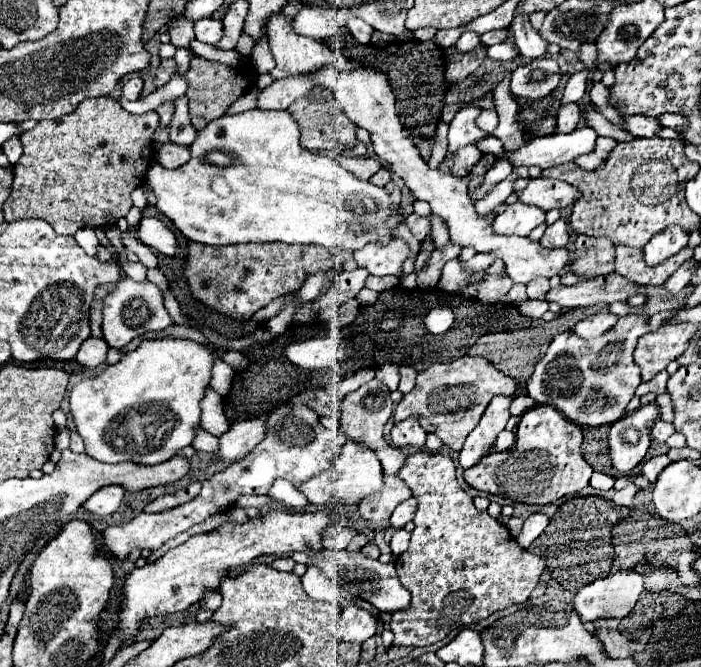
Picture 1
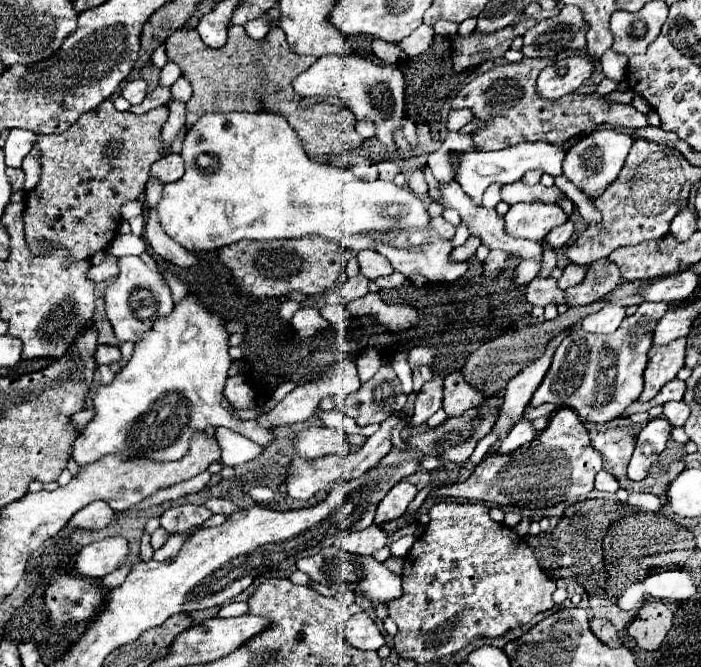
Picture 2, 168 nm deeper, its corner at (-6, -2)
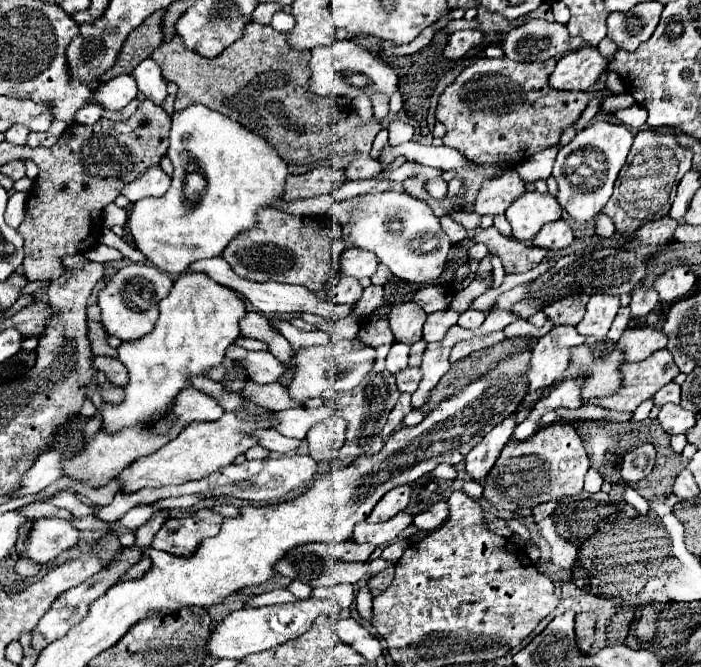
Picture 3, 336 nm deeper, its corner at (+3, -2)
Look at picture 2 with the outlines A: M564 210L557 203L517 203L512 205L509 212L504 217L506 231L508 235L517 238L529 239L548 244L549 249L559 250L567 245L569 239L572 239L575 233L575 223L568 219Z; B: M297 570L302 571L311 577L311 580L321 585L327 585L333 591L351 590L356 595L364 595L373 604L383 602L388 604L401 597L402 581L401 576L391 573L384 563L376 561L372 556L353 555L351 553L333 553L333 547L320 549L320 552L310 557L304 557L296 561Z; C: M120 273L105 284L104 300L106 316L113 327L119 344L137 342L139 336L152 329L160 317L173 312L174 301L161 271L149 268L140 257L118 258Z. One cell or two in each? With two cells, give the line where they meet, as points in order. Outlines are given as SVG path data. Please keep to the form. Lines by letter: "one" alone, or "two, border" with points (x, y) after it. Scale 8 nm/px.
A: two, border (568, 220), (555, 226), (544, 237), (544, 240)
B: one
C: one

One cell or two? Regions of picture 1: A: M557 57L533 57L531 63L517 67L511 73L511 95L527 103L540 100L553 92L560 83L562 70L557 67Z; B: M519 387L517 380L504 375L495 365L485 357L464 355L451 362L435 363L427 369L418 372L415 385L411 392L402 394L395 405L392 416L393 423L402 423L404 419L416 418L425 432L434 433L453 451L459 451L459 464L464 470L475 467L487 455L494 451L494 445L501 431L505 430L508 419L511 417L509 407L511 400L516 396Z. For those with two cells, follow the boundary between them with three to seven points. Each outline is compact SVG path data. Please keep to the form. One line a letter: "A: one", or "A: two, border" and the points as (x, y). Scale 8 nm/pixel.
A: one
B: two, border (513, 396), (499, 394), (488, 403), (478, 423), (464, 439), (460, 452)

